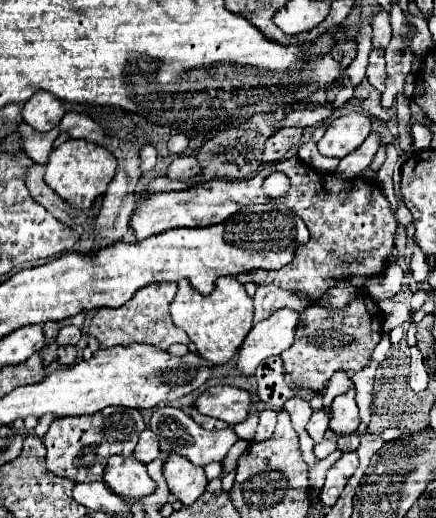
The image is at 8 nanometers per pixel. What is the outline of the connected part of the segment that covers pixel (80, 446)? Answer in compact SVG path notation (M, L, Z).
M106 407L96 415L60 417L50 425L48 433L44 435L44 445L48 449L46 465L54 475L72 479L74 483L102 481L108 457L130 457L144 429L146 425L140 411L126 407Z

